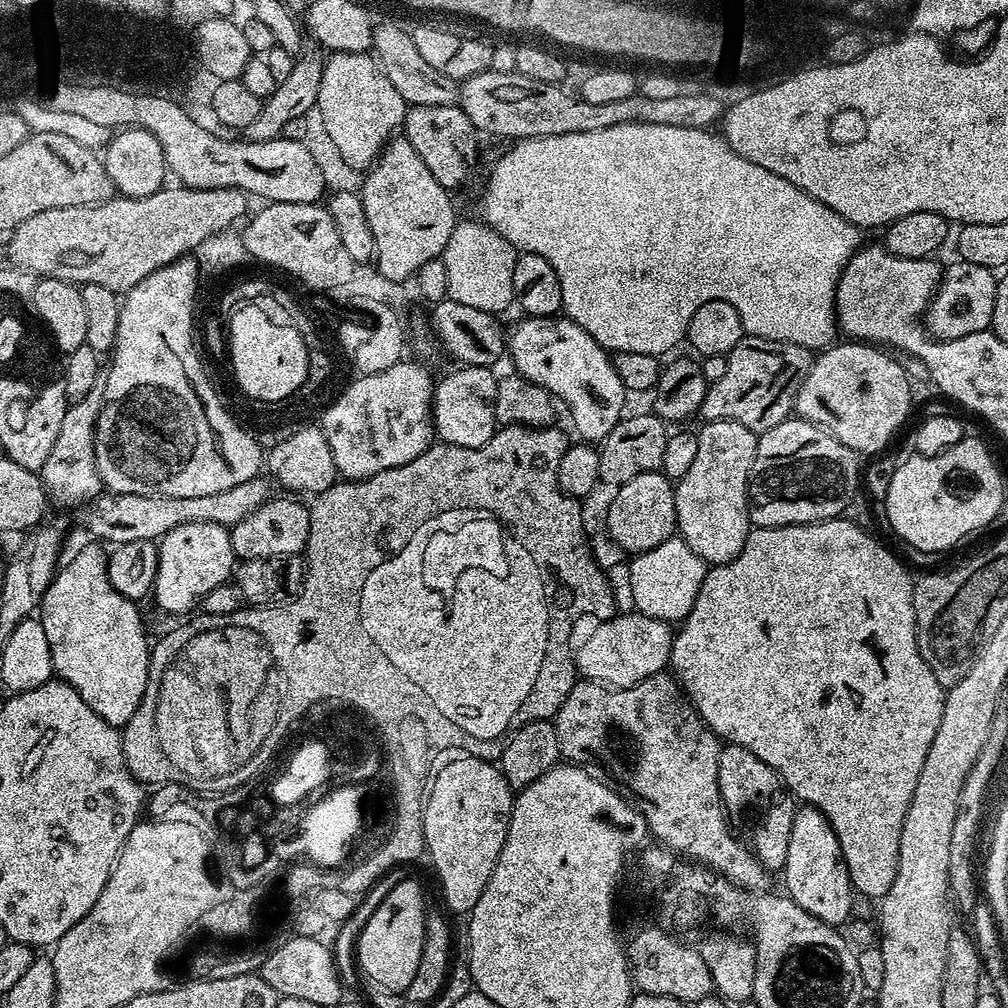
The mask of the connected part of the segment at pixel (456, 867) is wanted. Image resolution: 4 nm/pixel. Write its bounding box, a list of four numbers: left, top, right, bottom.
[424,754,510,913]

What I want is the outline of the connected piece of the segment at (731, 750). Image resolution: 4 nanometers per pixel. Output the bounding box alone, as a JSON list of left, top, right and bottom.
[718,743,797,869]

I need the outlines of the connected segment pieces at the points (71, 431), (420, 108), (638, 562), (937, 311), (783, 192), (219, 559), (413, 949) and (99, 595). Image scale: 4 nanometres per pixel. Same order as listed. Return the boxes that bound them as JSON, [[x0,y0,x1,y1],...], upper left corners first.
[[38,378,104,506],[402,104,478,190],[628,538,706,622],[926,259,997,340],[479,121,862,358],[151,522,238,613],[356,880,426,992],[38,542,150,726]]

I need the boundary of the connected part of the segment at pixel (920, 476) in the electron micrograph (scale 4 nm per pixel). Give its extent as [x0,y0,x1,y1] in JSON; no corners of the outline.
[882,434,1004,552]

